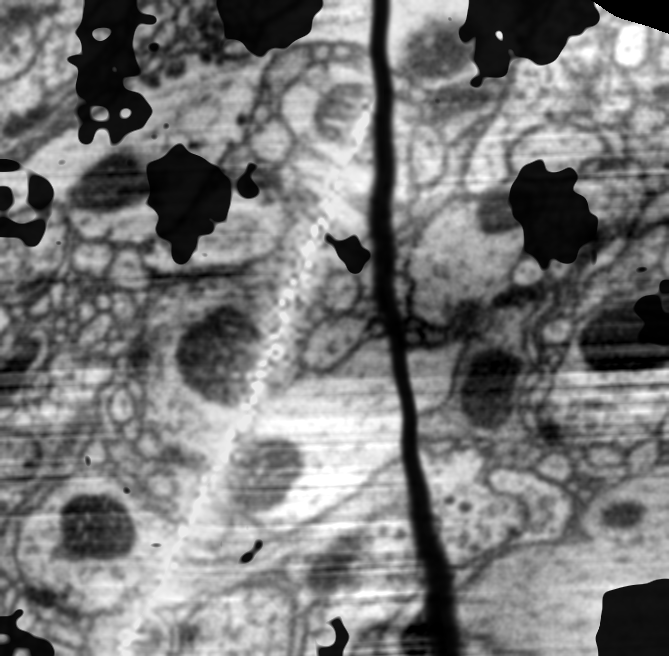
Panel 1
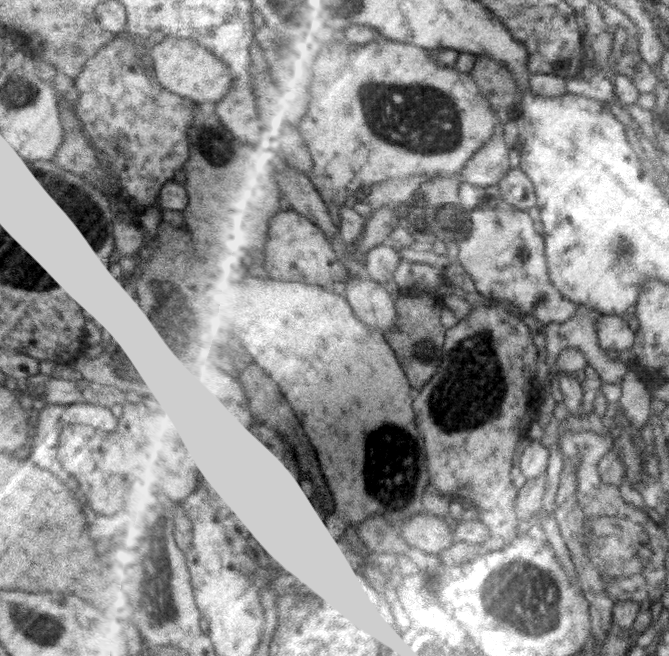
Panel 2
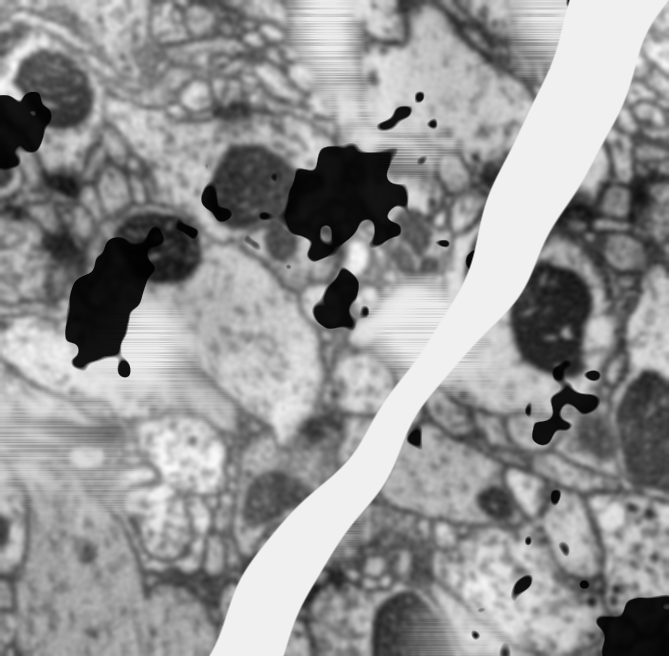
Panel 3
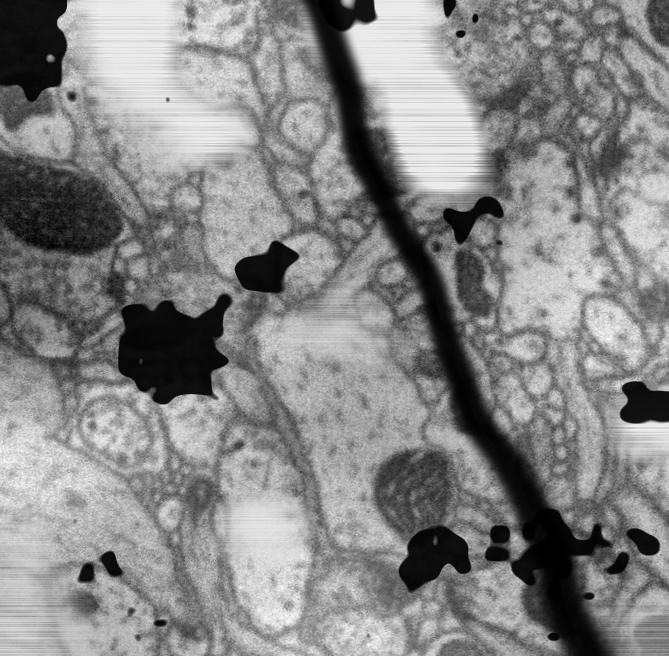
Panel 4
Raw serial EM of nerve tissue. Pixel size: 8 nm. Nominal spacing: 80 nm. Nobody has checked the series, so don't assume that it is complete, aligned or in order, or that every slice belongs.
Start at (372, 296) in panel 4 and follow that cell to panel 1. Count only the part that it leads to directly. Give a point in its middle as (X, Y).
(338, 337)

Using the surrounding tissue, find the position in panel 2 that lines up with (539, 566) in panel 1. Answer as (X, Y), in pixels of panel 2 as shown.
(30, 492)

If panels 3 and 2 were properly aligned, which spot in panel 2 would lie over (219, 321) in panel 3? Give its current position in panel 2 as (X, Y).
(341, 394)

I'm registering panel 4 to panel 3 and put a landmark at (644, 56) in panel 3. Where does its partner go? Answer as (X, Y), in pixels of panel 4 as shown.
(658, 117)

